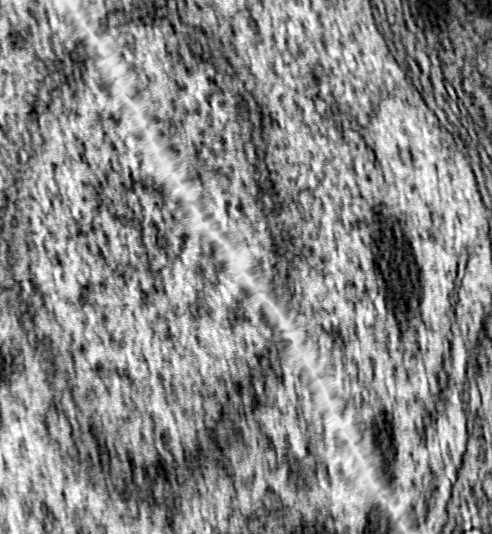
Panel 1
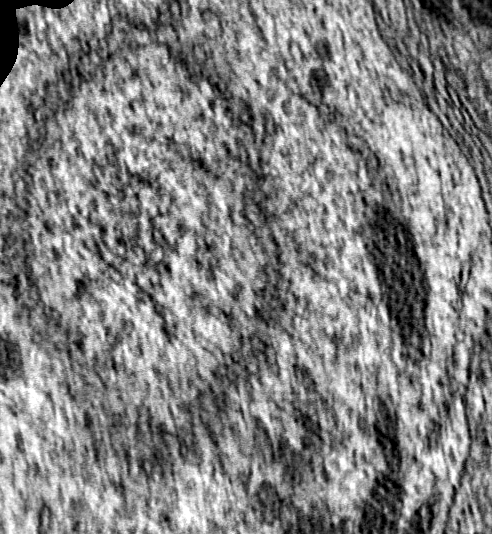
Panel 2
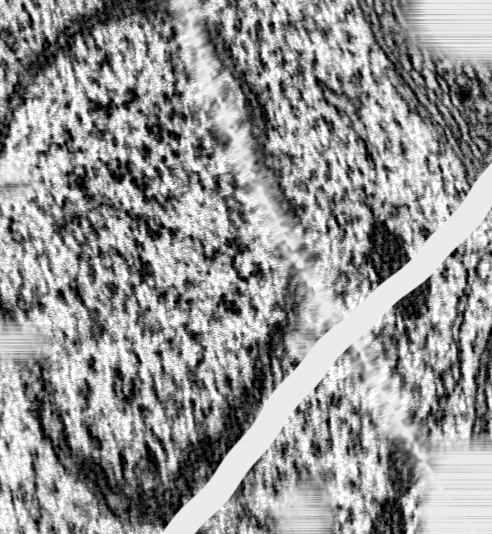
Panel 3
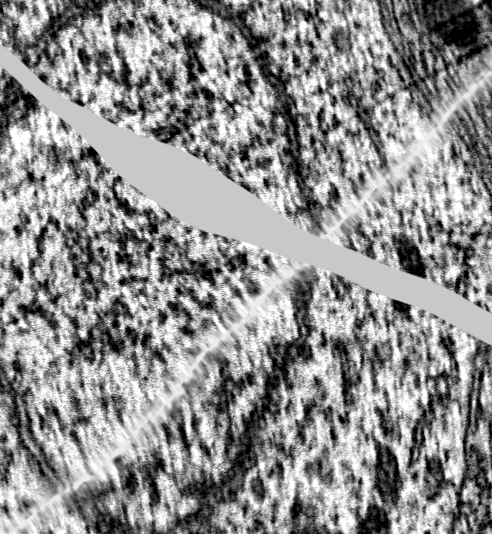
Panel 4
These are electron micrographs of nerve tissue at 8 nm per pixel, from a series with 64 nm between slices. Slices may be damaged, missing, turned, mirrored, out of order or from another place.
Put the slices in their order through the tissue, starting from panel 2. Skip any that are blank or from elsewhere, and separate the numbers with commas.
2, 1, 3, 4

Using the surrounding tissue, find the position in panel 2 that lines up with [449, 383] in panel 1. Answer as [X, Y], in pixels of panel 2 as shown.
[453, 389]

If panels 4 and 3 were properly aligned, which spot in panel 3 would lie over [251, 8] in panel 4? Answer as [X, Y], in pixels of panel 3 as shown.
[227, 4]

